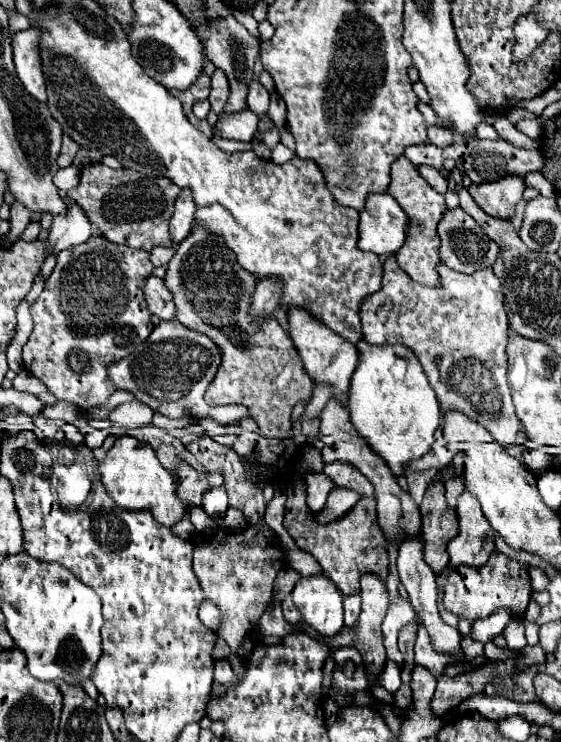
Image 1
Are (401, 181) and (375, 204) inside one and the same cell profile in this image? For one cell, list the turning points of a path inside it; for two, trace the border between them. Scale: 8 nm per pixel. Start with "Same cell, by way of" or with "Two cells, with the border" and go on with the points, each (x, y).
Two cells, with the border (387, 192), (400, 204), (400, 207), (403, 208), (404, 213), (406, 213), (410, 220), (407, 226), (407, 240), (404, 241), (403, 246), (395, 254)

